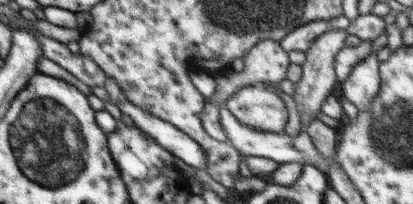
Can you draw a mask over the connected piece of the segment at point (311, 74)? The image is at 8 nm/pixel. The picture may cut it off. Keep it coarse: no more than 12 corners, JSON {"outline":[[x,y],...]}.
{"outline":[[348,32],[322,34],[305,52],[293,100],[312,119],[337,84]]}

